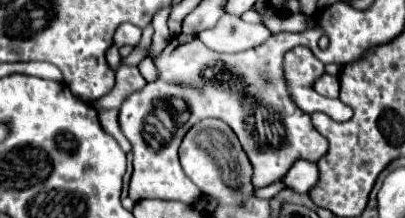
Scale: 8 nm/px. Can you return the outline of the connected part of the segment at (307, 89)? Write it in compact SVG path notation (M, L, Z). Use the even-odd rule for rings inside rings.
M296 46L286 52L284 72L288 80L288 88L294 96L294 102L308 114L324 112L336 122L346 122L352 118L352 110L340 100L328 100L314 92L312 84L316 78L324 74L324 64L312 54L306 46Z

